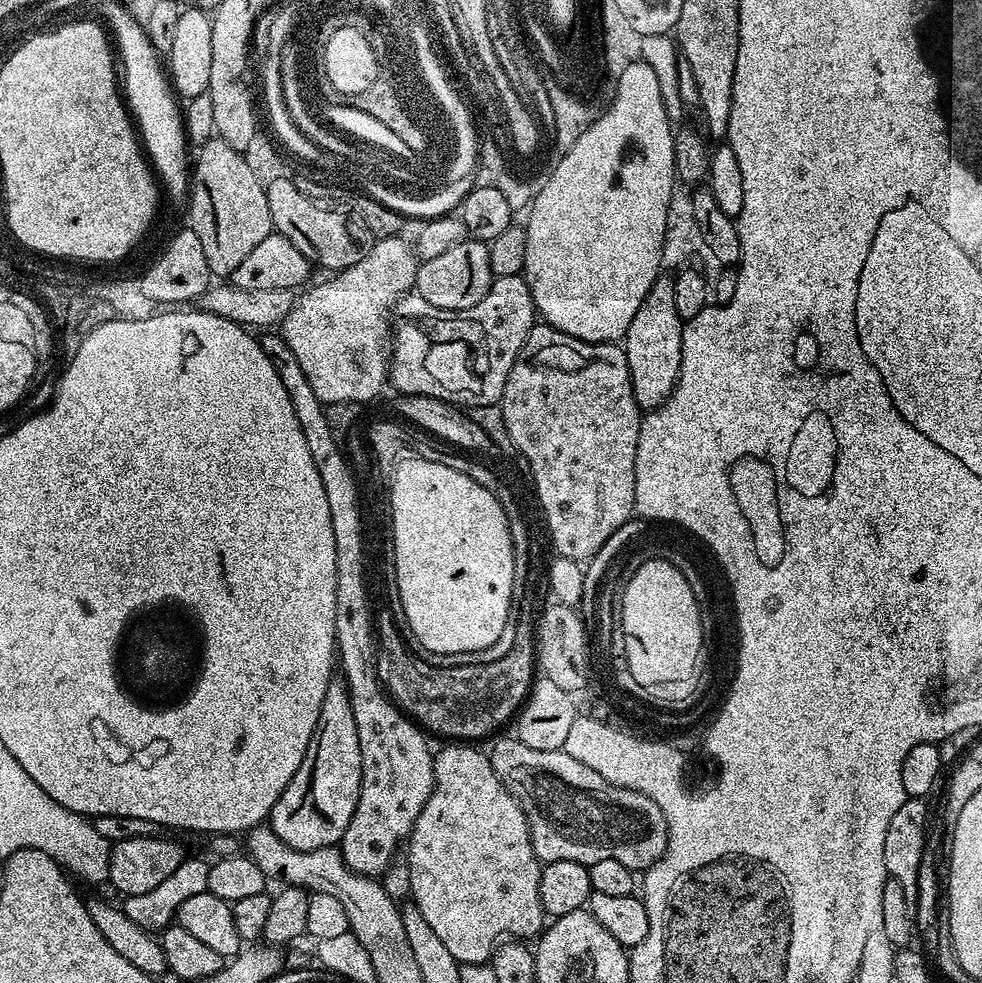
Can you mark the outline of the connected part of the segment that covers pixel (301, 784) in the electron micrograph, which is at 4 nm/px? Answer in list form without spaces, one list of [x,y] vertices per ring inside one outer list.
[[[334,678],[326,686],[326,698],[322,698],[318,726],[306,750],[306,758],[302,758],[298,774],[290,778],[286,790],[282,790],[278,802],[274,802],[270,827],[274,834],[278,834],[278,838],[282,838],[282,842],[286,842],[286,846],[290,846],[295,852],[313,852],[339,845],[340,839],[346,834],[346,826],[350,826],[350,818],[354,818],[361,782],[362,754],[358,746],[358,726],[354,722],[354,710],[350,706],[350,694],[343,679]]]

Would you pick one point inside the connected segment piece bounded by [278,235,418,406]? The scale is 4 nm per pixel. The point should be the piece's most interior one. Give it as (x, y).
(338, 332)

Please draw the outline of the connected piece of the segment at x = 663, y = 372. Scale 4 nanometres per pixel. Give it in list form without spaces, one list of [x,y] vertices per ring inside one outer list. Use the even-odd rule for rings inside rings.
[[[671,275],[657,276],[642,306],[638,306],[638,314],[634,314],[634,322],[630,322],[630,330],[622,341],[628,359],[634,398],[644,410],[660,407],[680,379],[684,324],[674,303],[674,284],[675,279]]]

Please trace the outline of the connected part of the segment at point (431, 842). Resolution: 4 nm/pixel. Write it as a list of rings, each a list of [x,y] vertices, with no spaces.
[[[448,742],[441,752],[435,753],[432,765],[434,766],[434,786],[426,806],[418,814],[414,822],[412,832],[406,841],[406,852],[408,848],[408,884],[412,887],[411,903],[422,910],[422,918],[434,929],[434,934],[438,934],[439,940],[446,945],[446,950],[454,954],[454,958],[461,965],[463,964],[488,964],[491,961],[496,945],[505,938],[528,938],[524,936],[539,937],[546,924],[546,913],[542,902],[538,898],[538,882],[540,881],[540,869],[542,867],[539,858],[534,854],[530,834],[528,833],[528,823],[526,814],[518,806],[518,802],[502,786],[498,774],[494,774],[492,761],[487,755],[484,756],[476,749],[476,746],[469,746],[464,742]]]

